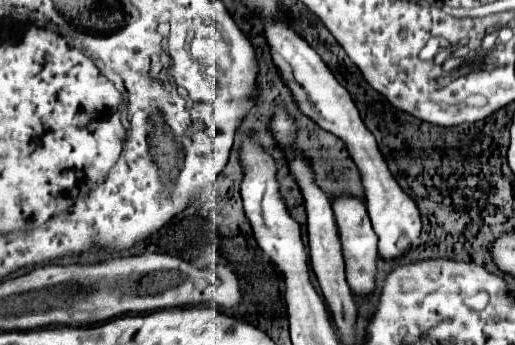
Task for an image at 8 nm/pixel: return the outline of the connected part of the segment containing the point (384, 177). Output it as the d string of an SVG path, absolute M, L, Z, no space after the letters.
M284 20L266 22L264 36L268 40L272 60L276 68L280 70L284 82L292 90L292 96L298 108L306 116L310 116L318 126L342 138L348 148L348 154L358 166L362 184L364 184L364 194L366 194L366 208L368 208L374 232L378 234L378 254L382 258L402 256L406 250L414 246L414 242L420 236L420 228L422 228L420 212L416 208L416 202L398 186L398 182L390 174L388 164L382 152L378 150L376 140L370 134L370 130L364 126L350 94L346 92L346 88L338 84L338 80L332 76L332 72L322 62L322 58L310 48L310 44L294 28L290 28Z

